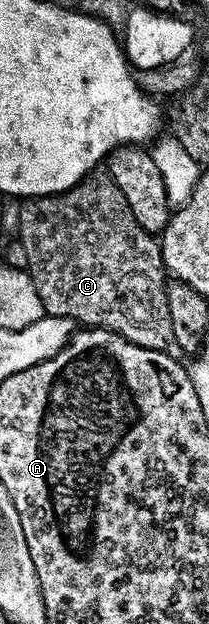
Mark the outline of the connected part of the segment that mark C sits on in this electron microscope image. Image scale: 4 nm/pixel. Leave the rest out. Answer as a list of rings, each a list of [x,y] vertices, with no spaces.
[[[98,168],[80,178],[70,190],[64,190],[58,194],[48,194],[42,198],[26,198],[20,203],[21,211],[17,214],[17,234],[19,244],[25,253],[25,266],[28,274],[37,289],[39,300],[46,315],[51,317],[73,318],[77,324],[85,328],[104,328],[113,330],[119,336],[123,336],[131,344],[142,346],[148,350],[168,351],[173,341],[171,332],[171,312],[167,312],[167,271],[165,262],[161,258],[161,244],[154,235],[148,234],[135,220],[131,212],[131,204],[127,204],[127,196],[119,192],[119,184],[109,175],[108,169]]]

